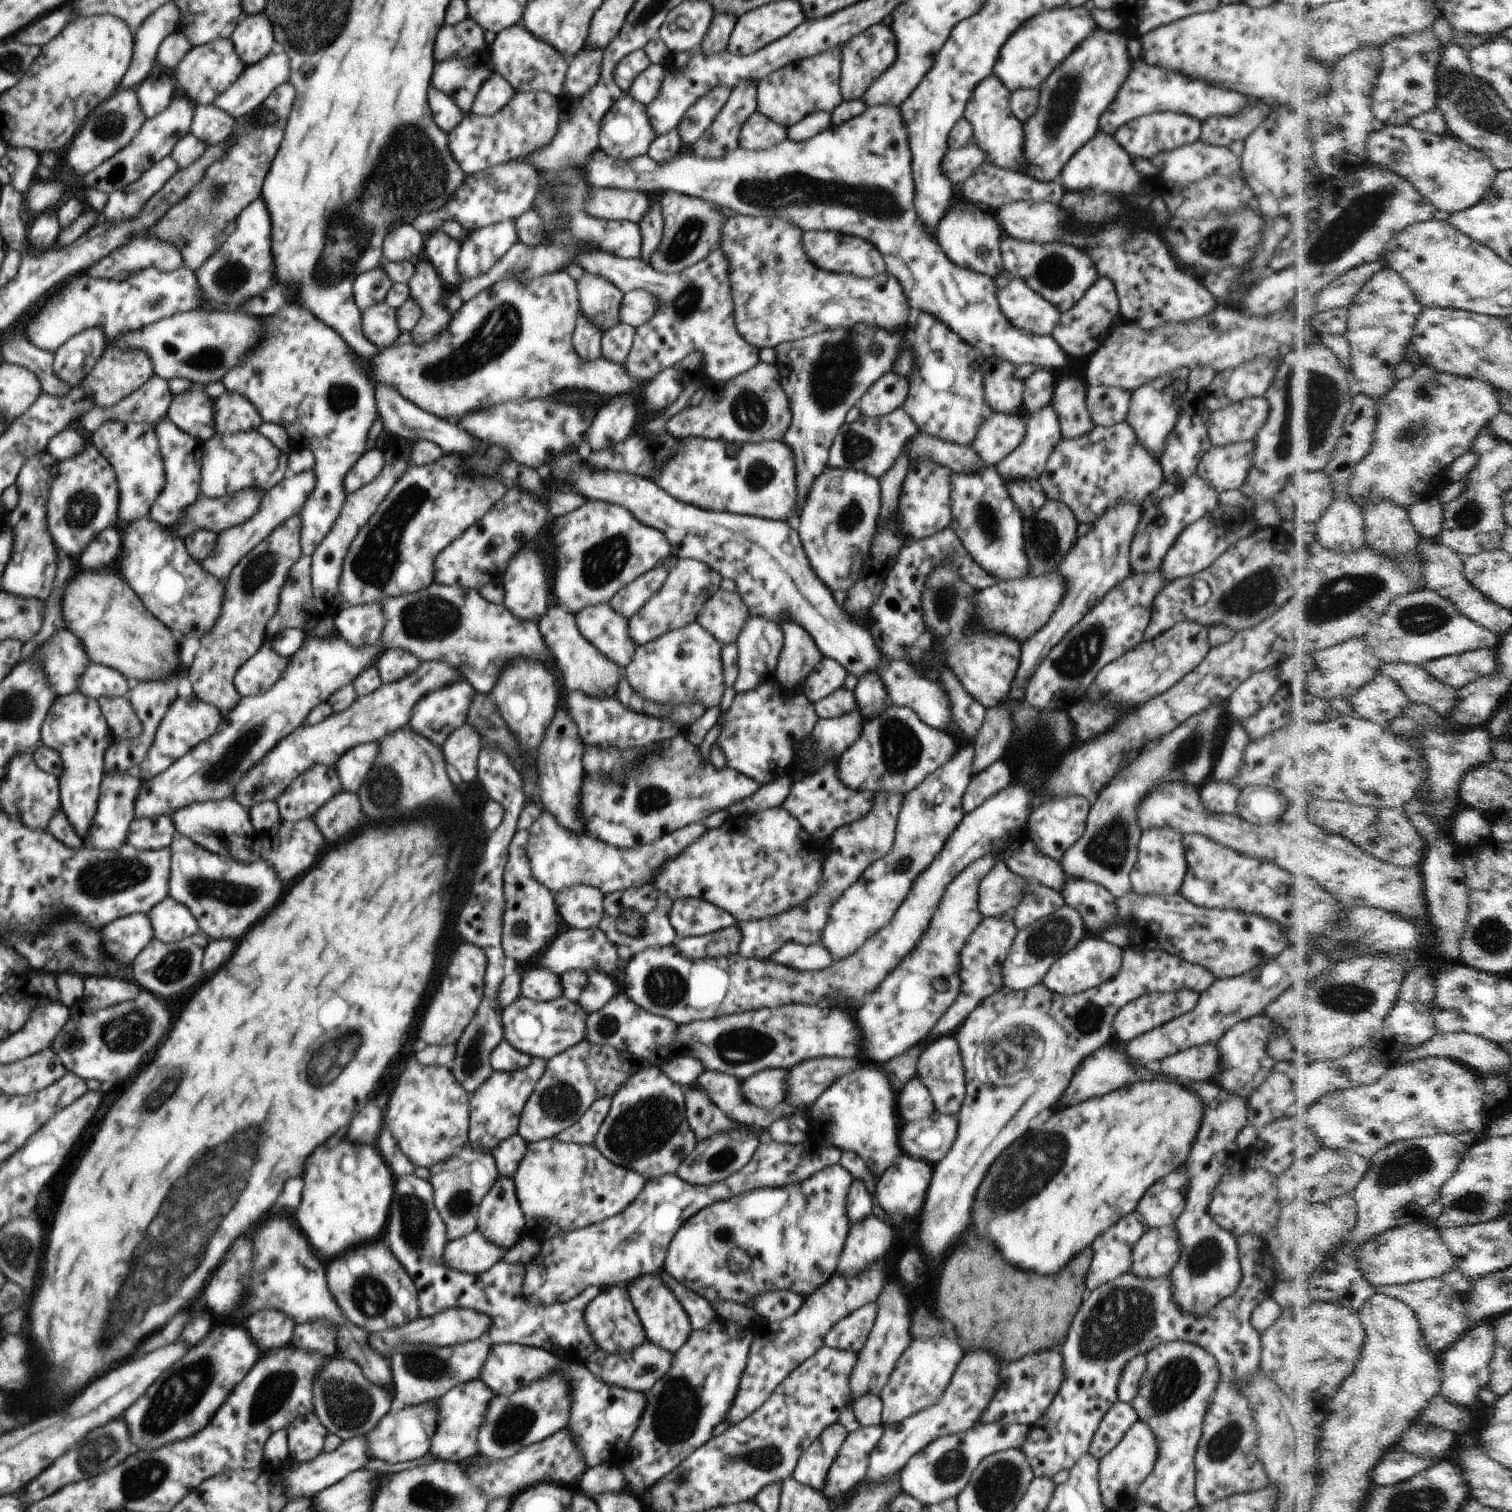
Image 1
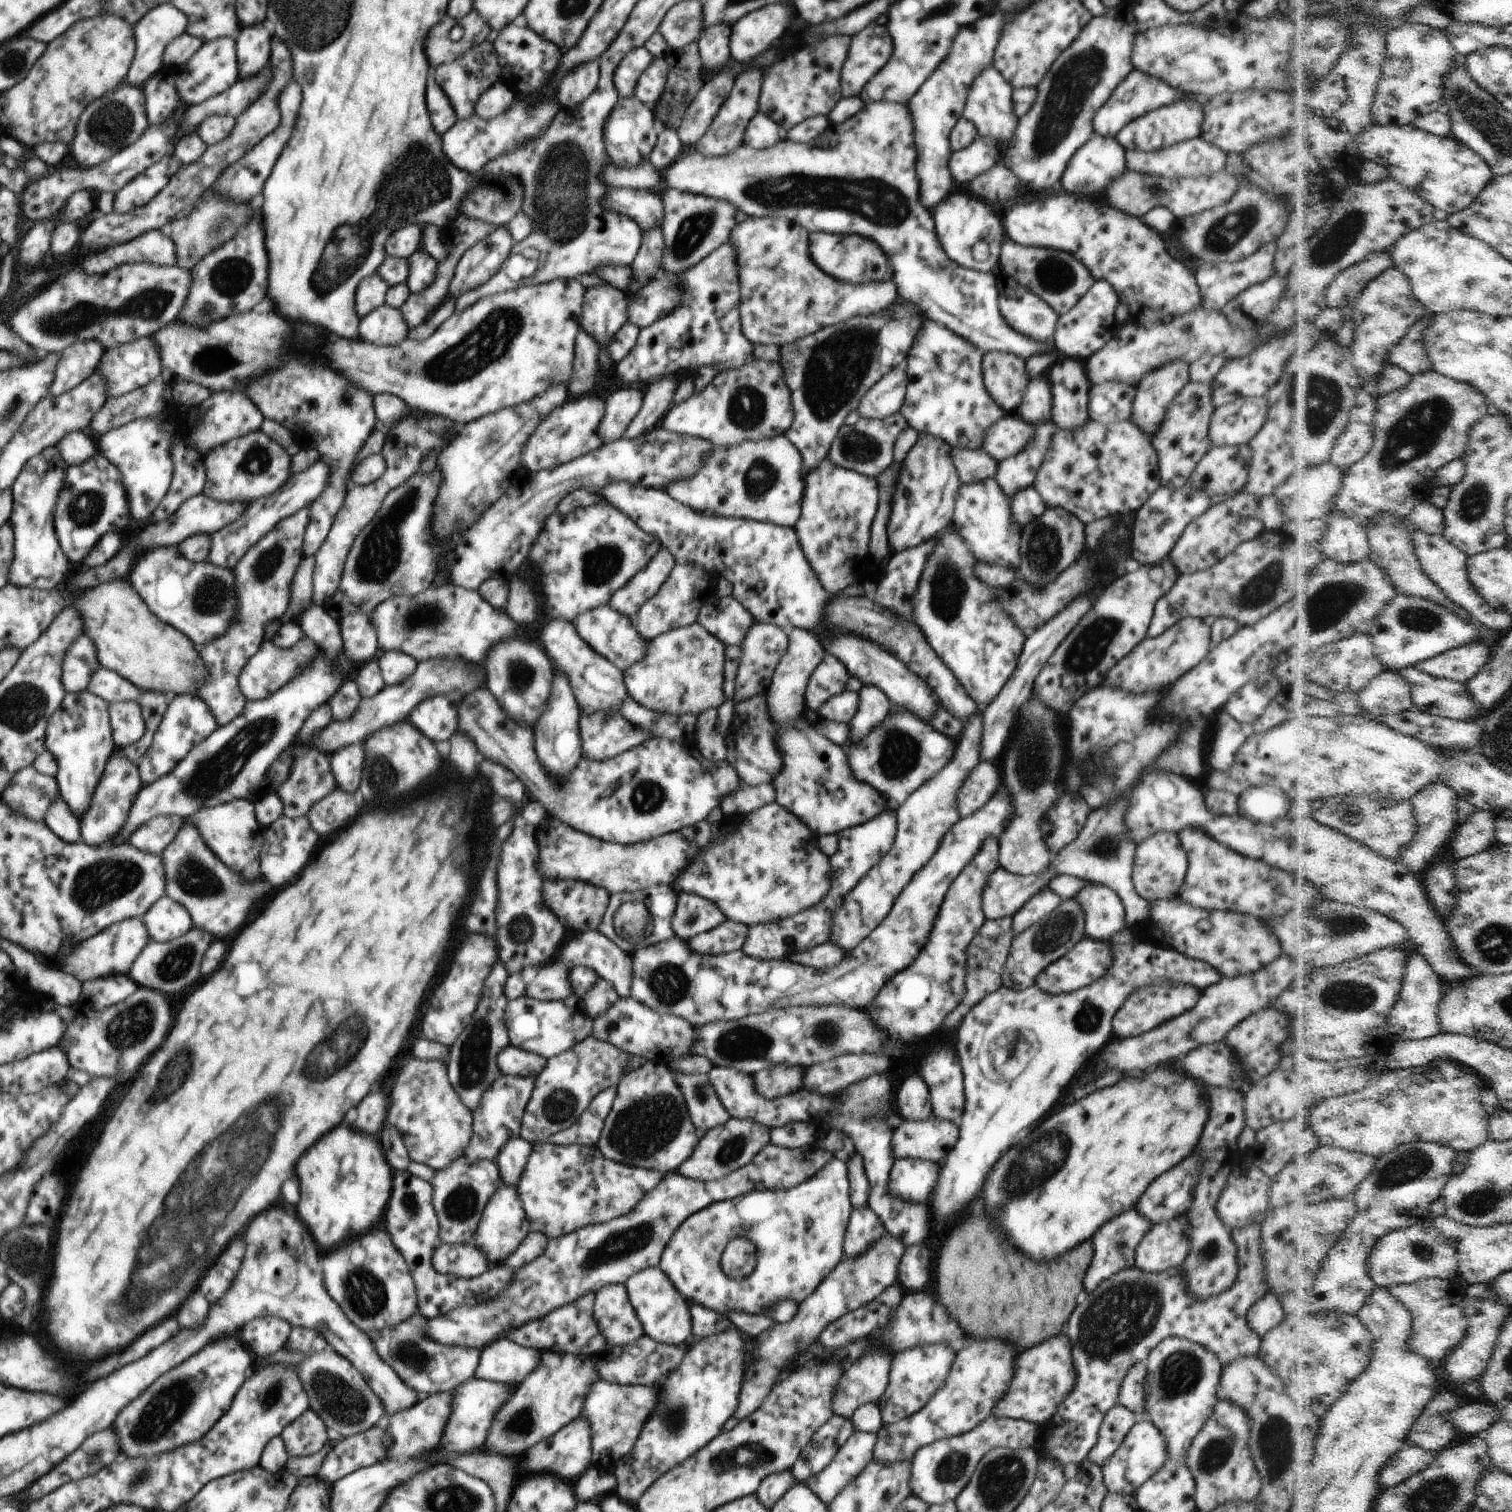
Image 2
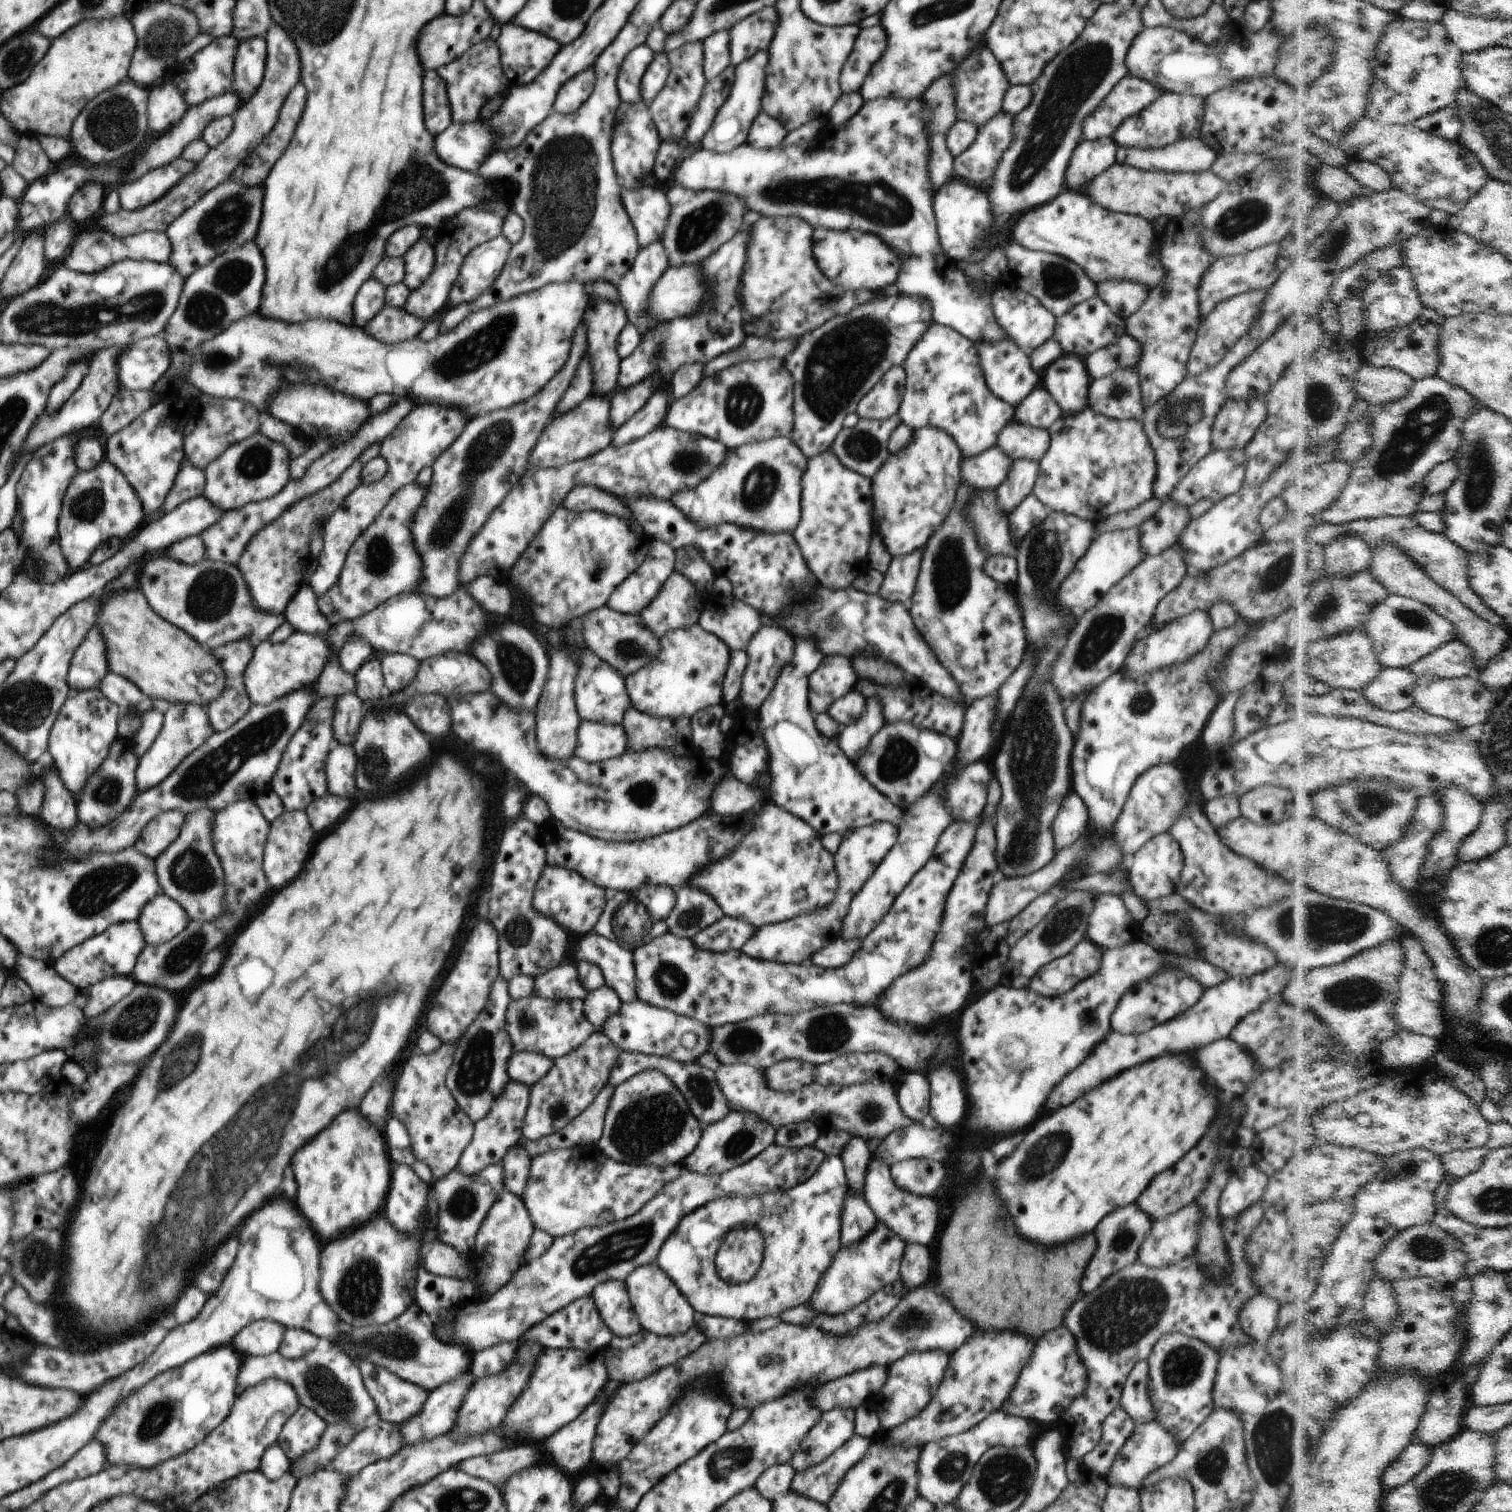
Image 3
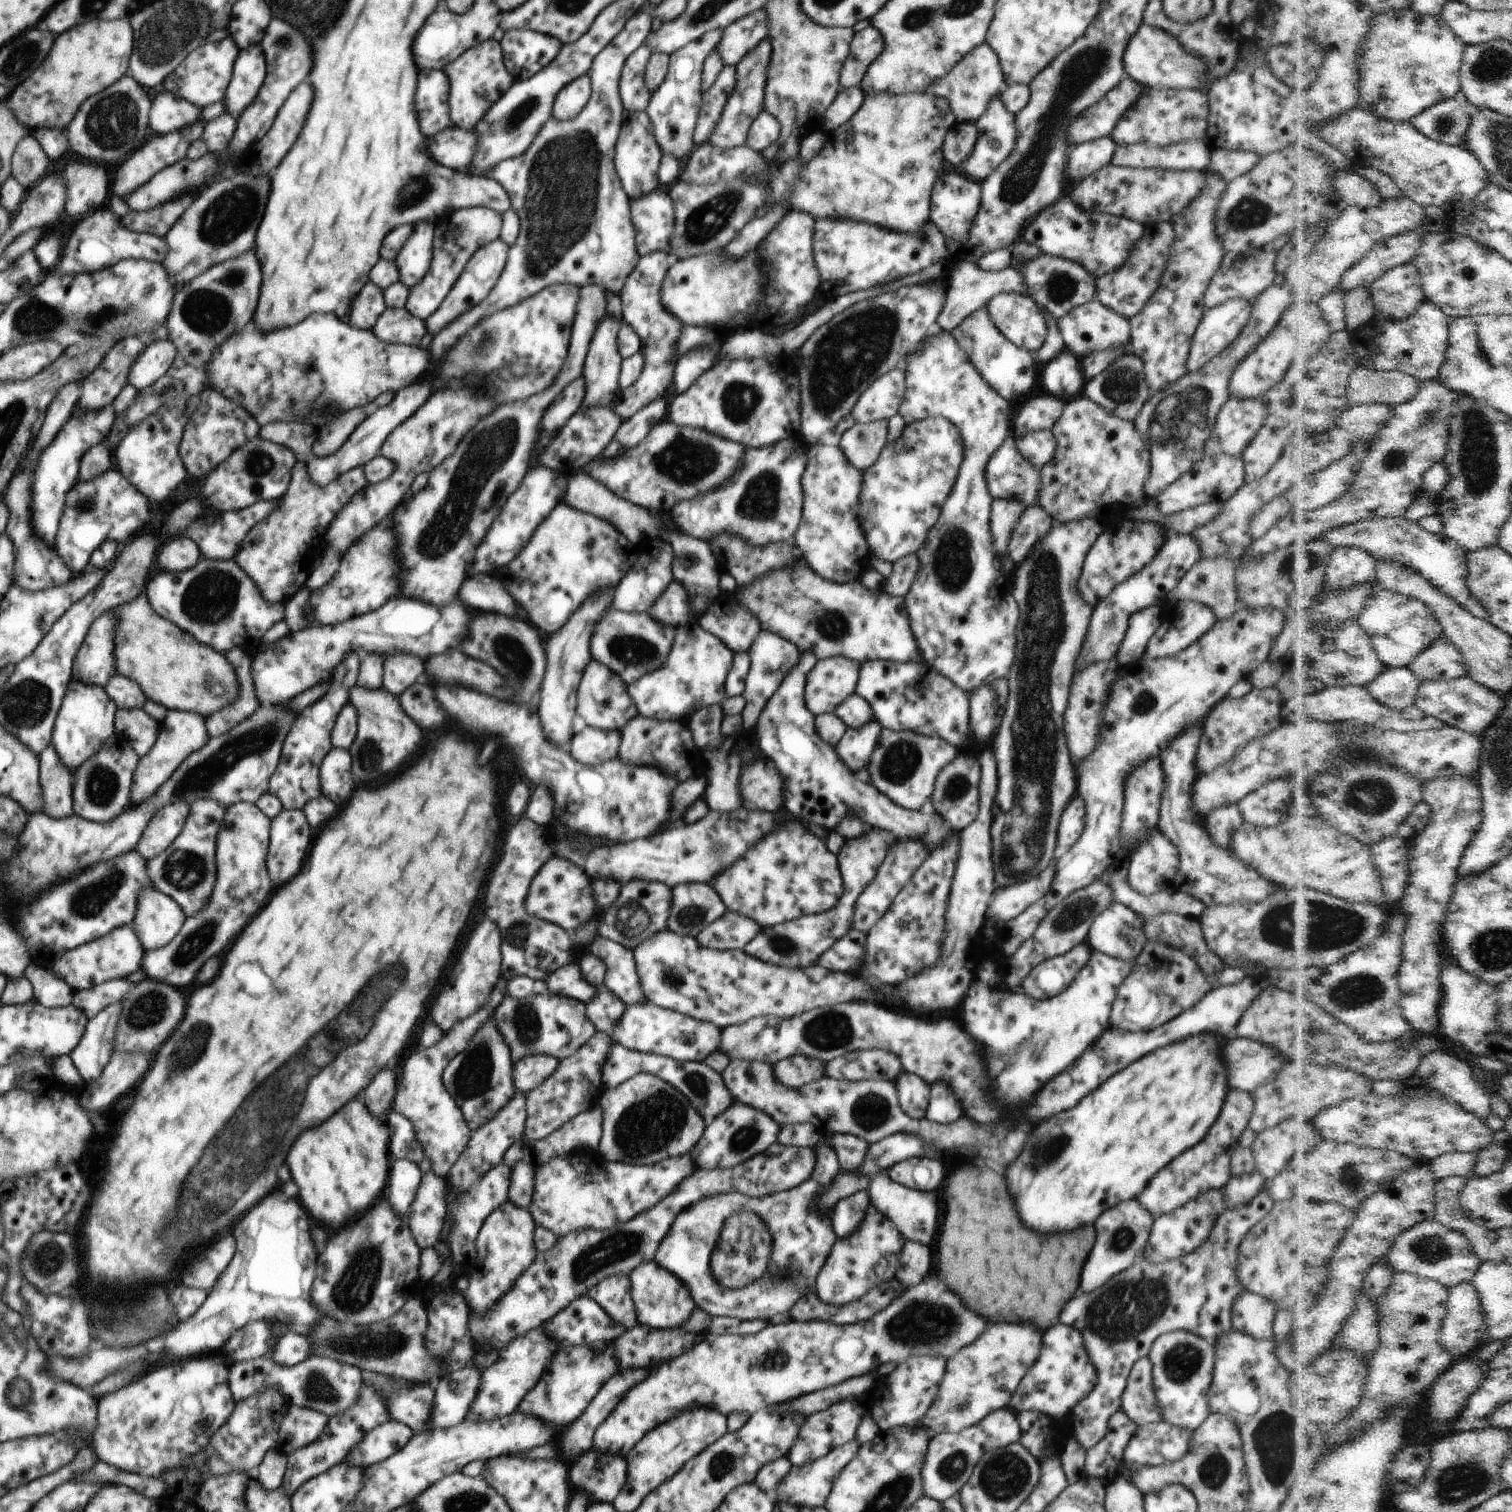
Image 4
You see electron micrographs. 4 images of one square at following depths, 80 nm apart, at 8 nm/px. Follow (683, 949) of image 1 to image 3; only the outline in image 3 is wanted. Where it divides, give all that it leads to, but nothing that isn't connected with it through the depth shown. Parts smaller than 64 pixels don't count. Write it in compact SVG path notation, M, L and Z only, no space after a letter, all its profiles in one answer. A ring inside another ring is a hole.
M724 915L714 924L701 930L692 940L702 950L723 953L741 950L742 946L752 938L755 926L747 920Z

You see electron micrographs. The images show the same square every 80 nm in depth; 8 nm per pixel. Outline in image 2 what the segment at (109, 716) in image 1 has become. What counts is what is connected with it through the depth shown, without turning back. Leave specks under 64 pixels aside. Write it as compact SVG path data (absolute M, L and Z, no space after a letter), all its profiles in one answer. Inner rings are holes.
M142 696L135 701L109 703L110 724L116 747L125 747L136 742L145 731L145 720L141 713Z

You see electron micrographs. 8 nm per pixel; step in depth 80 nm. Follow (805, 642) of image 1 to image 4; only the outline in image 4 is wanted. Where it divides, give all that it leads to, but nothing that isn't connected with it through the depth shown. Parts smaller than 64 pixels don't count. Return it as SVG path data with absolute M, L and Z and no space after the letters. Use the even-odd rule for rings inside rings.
M811 652L801 653L799 665L793 668L775 694L769 698L762 709L757 724L754 727L759 748L777 769L785 776L785 806L790 814L802 822L813 822L826 827L829 832L835 830L846 811L856 813L868 826L874 829L890 831L898 839L908 839L921 842L928 853L933 853L951 834L951 829L944 819L934 810L930 801L926 801L924 809L917 812L903 809L894 804L885 794L882 794L867 777L851 773L844 763L838 758L835 748L826 744L817 734L814 728L815 716L806 708L803 701L806 673L816 664L818 659Z

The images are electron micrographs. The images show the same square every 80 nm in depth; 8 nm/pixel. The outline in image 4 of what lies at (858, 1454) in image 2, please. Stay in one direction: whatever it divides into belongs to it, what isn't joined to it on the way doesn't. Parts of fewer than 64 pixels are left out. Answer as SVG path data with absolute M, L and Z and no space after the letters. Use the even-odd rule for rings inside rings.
M855 1440L850 1441L845 1445L832 1449L826 1456L817 1458L814 1462L808 1462L808 1464L802 1466L791 1465L791 1469L782 1478L772 1496L773 1502L808 1508L824 1507L825 1500L830 1494L833 1480L841 1473L846 1464L856 1456L859 1446L860 1444Z

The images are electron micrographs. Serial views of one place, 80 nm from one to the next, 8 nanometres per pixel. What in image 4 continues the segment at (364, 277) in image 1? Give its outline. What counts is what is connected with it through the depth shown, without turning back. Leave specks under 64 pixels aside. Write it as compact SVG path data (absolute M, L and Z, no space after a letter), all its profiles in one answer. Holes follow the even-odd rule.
M366 283L352 301L350 326L367 331L372 330L386 307L383 290L374 283Z

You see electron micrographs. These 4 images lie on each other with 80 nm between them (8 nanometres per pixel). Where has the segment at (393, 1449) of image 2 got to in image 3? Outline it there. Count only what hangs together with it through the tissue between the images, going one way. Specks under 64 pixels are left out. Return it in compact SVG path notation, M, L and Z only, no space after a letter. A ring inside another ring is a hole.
M466 1371L430 1392L421 1412L398 1425L407 1442L406 1445L424 1439L430 1440L452 1430L464 1397L475 1380L472 1372Z

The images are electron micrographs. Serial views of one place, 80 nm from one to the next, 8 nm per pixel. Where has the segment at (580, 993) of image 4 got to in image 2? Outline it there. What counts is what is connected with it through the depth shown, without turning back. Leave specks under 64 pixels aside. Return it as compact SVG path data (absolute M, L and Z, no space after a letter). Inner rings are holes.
M558 962L538 969L534 980L527 984L526 995L541 1001L557 1001L573 994L569 968Z

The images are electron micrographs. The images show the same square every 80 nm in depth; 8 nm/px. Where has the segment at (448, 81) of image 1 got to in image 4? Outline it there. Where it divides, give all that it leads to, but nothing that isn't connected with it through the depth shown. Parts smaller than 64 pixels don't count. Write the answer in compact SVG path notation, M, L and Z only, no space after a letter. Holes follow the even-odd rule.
M492 38L465 50L456 60L449 62L443 71L450 83L448 102L452 125L465 131L472 131L490 106L516 81L505 67L501 44Z

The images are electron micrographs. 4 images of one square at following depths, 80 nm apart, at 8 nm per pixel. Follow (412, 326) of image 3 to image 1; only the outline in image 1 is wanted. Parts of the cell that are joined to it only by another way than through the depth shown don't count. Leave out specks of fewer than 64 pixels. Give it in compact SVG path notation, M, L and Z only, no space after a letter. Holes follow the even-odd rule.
M386 302L372 305L361 313L361 327L364 336L377 347L389 347L402 334L397 326L397 309Z

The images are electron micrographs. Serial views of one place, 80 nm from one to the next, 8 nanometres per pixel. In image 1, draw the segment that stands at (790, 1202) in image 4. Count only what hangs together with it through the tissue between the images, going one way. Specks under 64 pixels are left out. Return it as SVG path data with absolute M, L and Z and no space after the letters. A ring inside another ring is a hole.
M840 1163L810 1175L806 1180L780 1188L763 1188L739 1194L734 1198L712 1203L699 1210L678 1229L668 1245L663 1271L705 1298L711 1304L735 1302L750 1304L758 1294L768 1290L790 1290L809 1297L836 1270L842 1246L849 1233L846 1201L853 1181L850 1172ZM738 1247L751 1256L748 1270L733 1273L728 1266L728 1253Z

